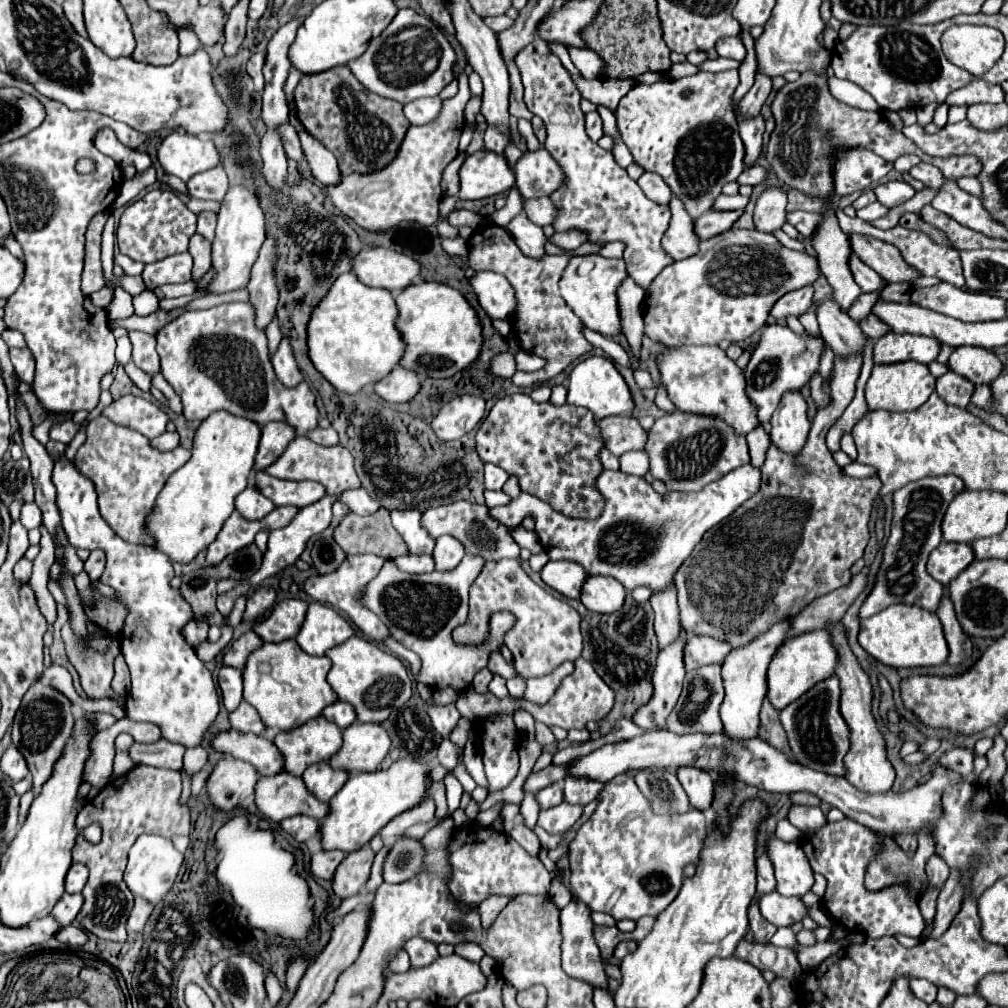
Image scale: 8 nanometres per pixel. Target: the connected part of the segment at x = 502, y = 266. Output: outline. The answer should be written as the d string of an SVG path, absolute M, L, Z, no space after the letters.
M489 218L483 220L483 224L475 230L475 234L469 240L469 266L473 270L493 270L497 274L503 274L515 290L517 306L511 316L511 326L519 346L525 352L537 354L539 358L547 360L547 364L537 372L515 372L511 380L519 388L541 384L557 376L579 356L595 348L593 344L587 344L583 336L585 326L581 324L581 320L573 314L573 310L565 304L565 300L561 300L559 280L561 272L565 272L565 264L569 264L569 258L565 254L543 256L543 258L525 256L511 238L511 234L505 228L491 224Z

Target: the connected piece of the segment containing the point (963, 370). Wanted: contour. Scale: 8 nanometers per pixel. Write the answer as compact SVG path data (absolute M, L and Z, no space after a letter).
M975 346L955 348L949 358L949 368L973 384L991 384L1003 372L1003 364L995 354Z

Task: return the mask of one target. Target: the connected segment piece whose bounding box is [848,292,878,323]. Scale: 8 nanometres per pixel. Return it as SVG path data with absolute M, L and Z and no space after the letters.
M877 293L861 294L848 309L848 315L856 322L866 318L878 299Z

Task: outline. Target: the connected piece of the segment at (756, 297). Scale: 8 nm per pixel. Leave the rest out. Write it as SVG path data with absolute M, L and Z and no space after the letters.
M755 230L723 232L715 238L703 240L699 254L679 260L667 266L651 284L645 296L645 334L655 342L667 346L689 344L719 344L721 340L739 342L763 328L771 306L787 292L813 284L821 272L817 272L817 258L805 252L795 252L779 244L771 234Z

